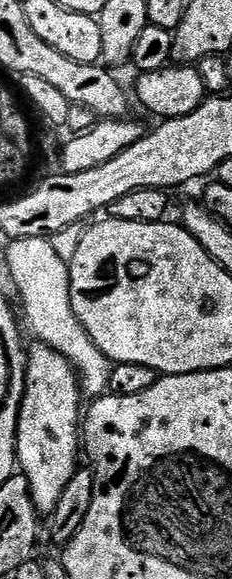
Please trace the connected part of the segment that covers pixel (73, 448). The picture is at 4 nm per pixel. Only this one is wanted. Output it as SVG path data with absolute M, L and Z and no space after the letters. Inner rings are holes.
M36 344L27 351L27 365L23 367L24 395L20 405L18 416L18 428L16 429L16 460L19 473L30 484L32 499L37 511L47 516L58 508L58 500L62 500L62 491L78 469L76 457L82 454L82 406L80 410L80 398L82 391L78 385L77 375L74 373L68 361L59 354Z

